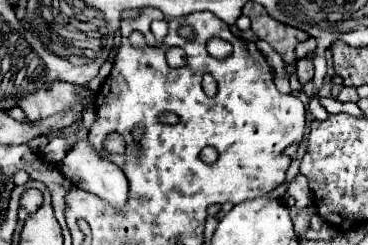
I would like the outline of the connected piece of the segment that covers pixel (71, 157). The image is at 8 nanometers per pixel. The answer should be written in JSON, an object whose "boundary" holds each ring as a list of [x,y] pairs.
{"boundary":[[[87,139],[75,143],[67,151],[65,159],[59,163],[59,169],[79,189],[95,193],[115,211],[123,211],[129,195],[127,177],[123,175],[123,171],[119,171],[117,165],[101,159],[89,147]]]}

